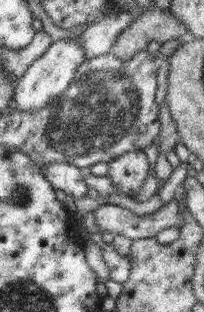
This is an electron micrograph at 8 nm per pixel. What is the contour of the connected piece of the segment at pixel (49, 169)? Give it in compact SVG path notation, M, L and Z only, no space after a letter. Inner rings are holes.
M56 162L50 166L41 167L42 175L50 182L52 187L76 198L88 195L88 185L85 177L80 175L80 167L70 163Z

